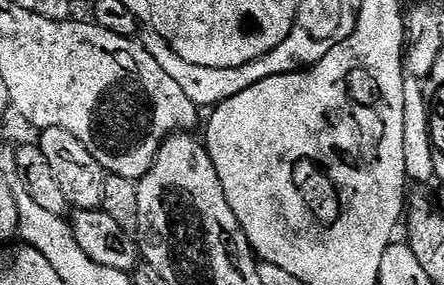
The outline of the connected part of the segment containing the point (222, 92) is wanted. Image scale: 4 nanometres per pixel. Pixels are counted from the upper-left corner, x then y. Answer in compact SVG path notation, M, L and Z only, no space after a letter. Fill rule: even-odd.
M145 29L139 35L139 41L147 49L147 53L151 53L151 57L155 57L155 61L159 61L163 69L167 69L167 73L178 82L179 87L187 93L187 97L191 97L191 101L199 109L215 108L223 101L235 97L237 93L259 85L259 81L267 81L267 77L287 75L290 71L298 70L302 66L301 47L295 40L293 37L286 39L259 61L251 61L247 65L231 69L211 69L207 65L191 65L191 61L183 61L183 57L179 57L179 53L175 53L175 49L171 49L169 42L159 33Z

